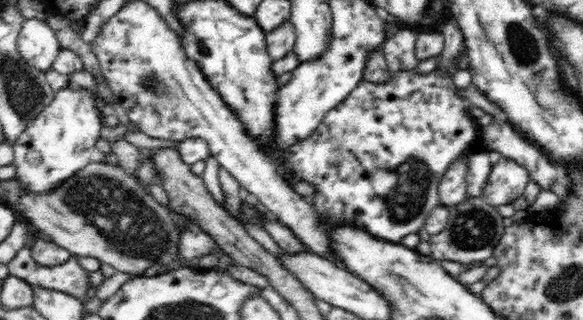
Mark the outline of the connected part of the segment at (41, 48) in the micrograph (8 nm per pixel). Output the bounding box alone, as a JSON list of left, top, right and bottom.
[17,19,61,73]

